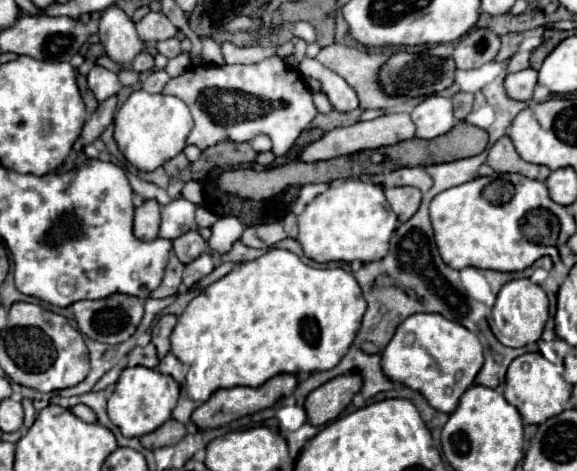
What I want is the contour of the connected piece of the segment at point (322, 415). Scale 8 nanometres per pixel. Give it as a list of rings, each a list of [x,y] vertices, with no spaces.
[[[339,375],[307,395],[305,411],[311,425],[319,427],[339,417],[339,413],[351,403],[353,395],[361,389],[359,375]]]

